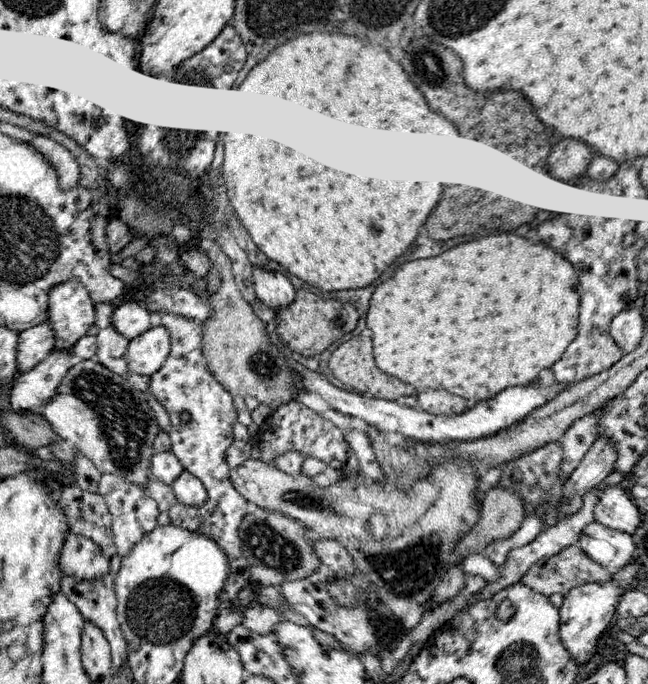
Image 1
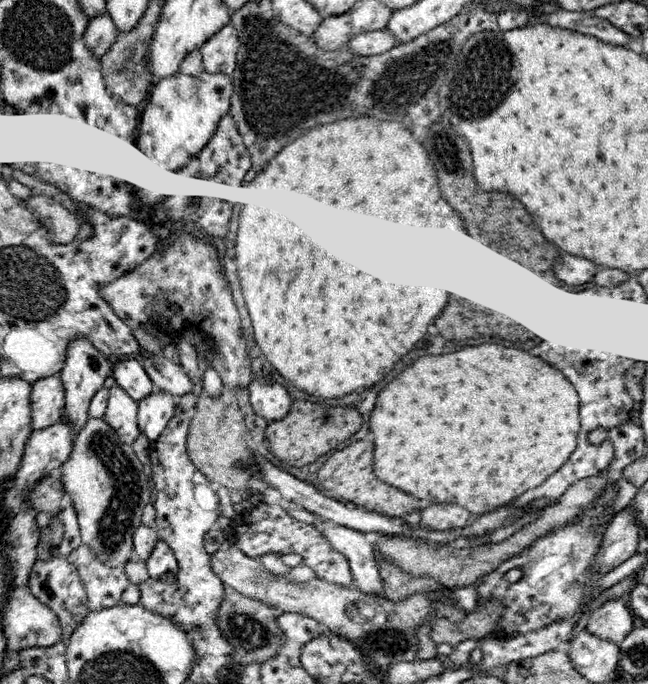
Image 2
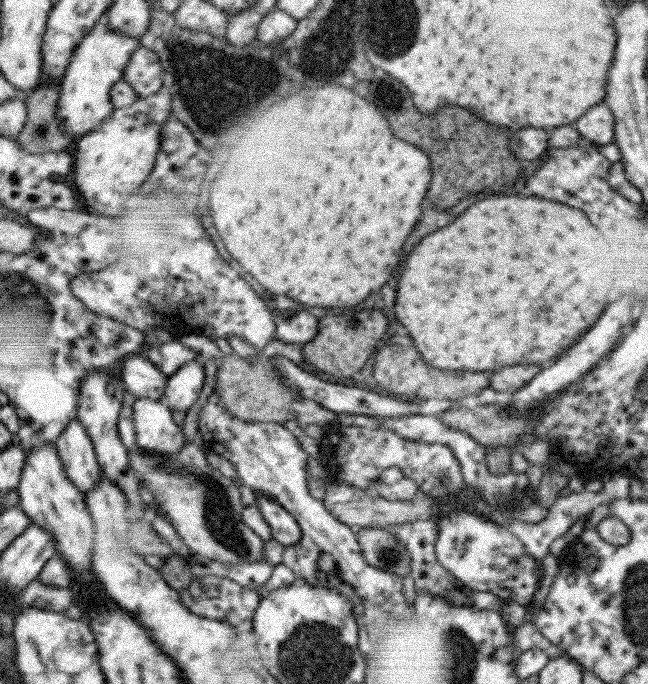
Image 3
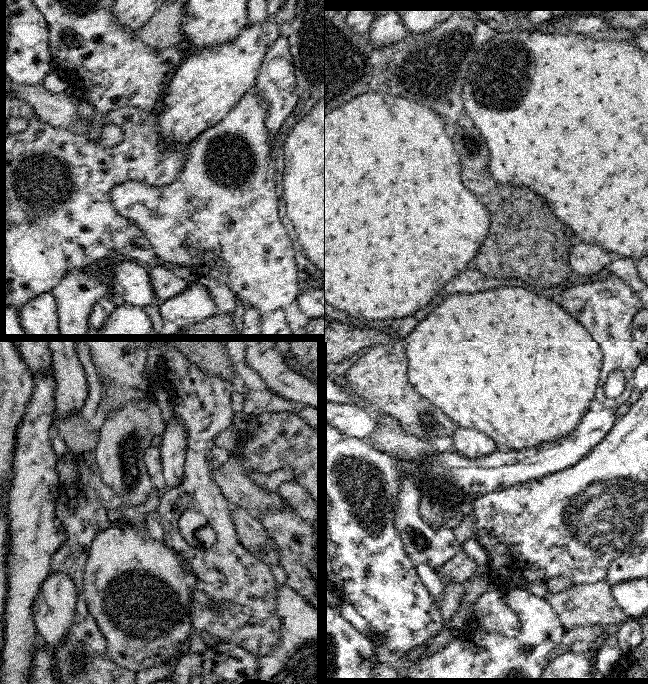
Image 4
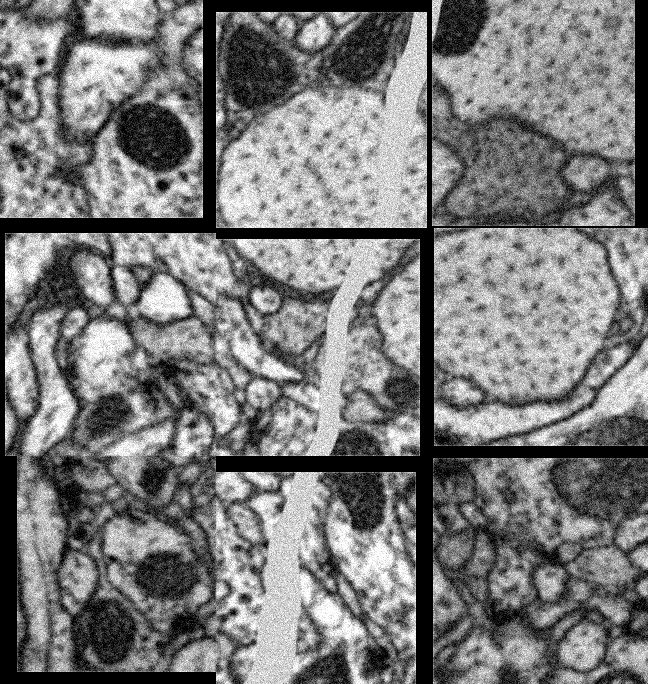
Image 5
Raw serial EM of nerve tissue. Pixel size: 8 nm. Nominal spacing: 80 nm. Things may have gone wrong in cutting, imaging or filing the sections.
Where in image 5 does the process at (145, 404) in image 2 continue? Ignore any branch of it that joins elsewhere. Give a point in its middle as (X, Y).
(165, 299)

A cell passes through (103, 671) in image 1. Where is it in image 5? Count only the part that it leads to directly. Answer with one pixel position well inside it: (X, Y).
(78, 577)

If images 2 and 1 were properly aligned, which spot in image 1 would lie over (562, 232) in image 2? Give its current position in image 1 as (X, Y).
(567, 117)

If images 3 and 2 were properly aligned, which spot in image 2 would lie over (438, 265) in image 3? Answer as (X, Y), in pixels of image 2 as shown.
(425, 389)

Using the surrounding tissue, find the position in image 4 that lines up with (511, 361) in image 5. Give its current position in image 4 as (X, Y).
(511, 414)

